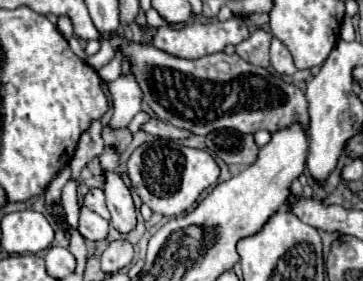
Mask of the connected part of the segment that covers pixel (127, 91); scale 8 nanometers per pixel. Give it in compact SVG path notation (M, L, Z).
M126 73L116 81L104 81L104 87L110 91L110 99L114 105L114 115L108 127L110 129L126 127L130 119L140 111L144 91L140 89L134 73Z

